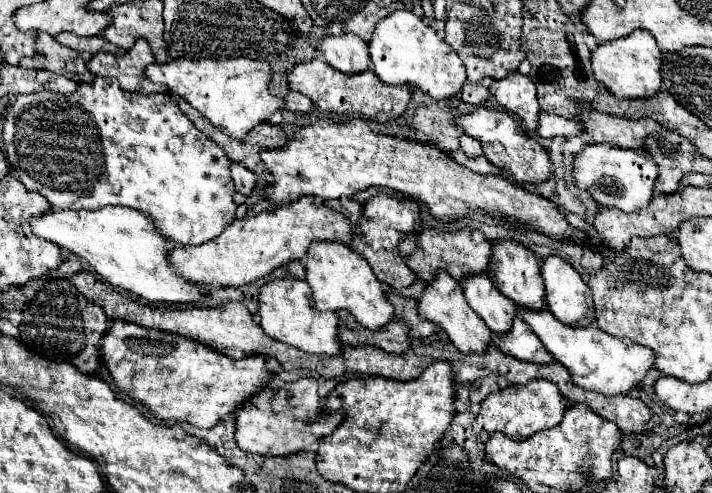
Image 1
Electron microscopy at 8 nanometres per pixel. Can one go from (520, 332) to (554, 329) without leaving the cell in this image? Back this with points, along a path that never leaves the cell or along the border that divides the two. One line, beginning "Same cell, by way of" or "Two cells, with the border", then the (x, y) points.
Two cells, with the border (516, 317), (526, 322), (529, 328), (537, 335), (537, 338), (542, 340), (543, 346), (553, 356), (554, 361)

